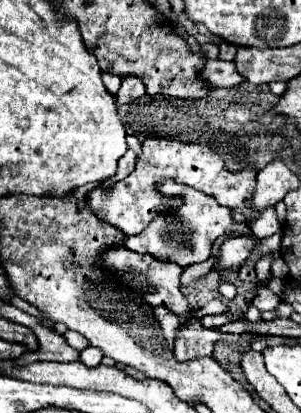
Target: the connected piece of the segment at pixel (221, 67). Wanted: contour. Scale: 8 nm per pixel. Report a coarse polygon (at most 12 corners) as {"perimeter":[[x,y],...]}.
{"perimeter":[[206,61],[202,77],[214,87],[244,81],[234,63]]}

